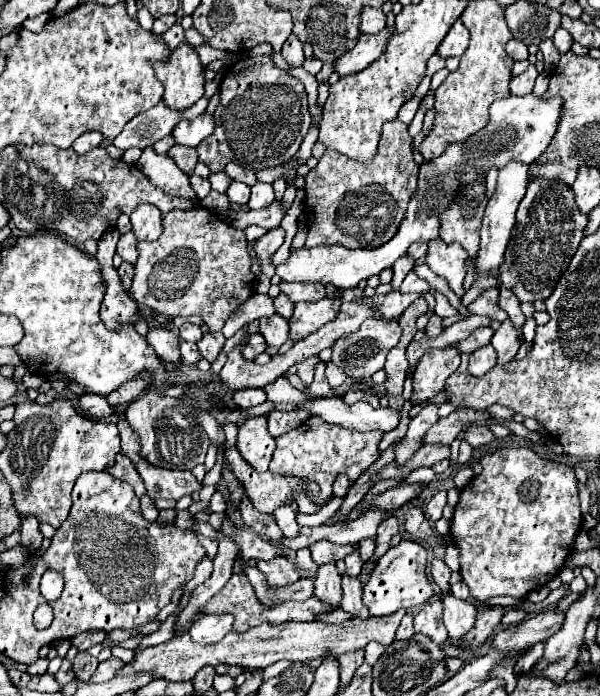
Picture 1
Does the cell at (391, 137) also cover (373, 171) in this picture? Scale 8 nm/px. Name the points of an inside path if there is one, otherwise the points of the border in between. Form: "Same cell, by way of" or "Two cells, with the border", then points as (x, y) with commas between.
Same cell, by way of (390, 158)

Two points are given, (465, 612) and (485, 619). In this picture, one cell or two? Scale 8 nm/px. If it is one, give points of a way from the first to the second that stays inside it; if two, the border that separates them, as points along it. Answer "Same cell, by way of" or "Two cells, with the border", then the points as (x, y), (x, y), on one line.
Two cells, with the border (461, 641), (462, 636), (465, 636), (474, 627), (478, 607)

